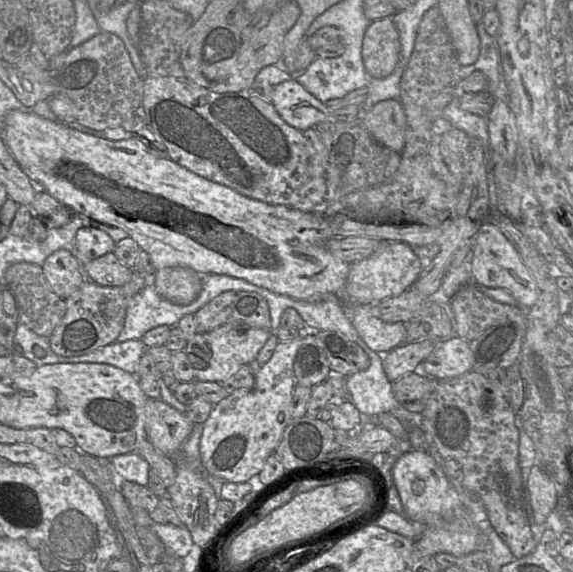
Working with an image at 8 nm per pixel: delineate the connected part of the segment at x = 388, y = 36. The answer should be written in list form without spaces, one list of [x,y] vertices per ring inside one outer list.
[[[391,18],[371,21],[365,31],[362,60],[369,79],[389,76],[400,59],[400,38]]]

